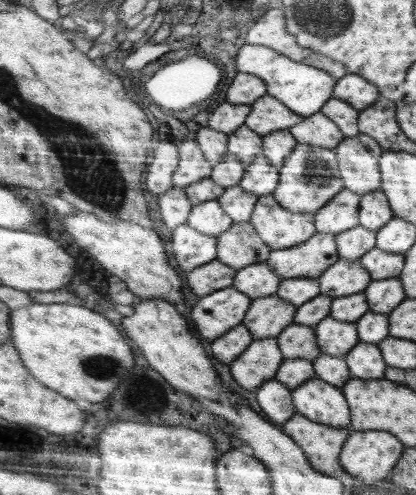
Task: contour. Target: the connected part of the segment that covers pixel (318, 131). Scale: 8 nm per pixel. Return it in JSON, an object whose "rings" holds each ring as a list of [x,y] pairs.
{"rings":[[[321,112],[306,117],[305,120],[291,128],[290,132],[298,144],[321,146],[329,149],[334,149],[345,140],[338,124]]]}

